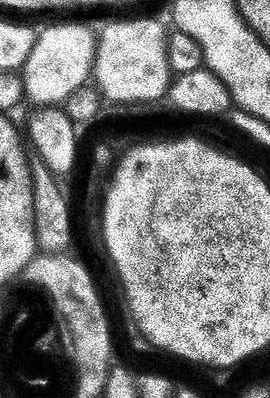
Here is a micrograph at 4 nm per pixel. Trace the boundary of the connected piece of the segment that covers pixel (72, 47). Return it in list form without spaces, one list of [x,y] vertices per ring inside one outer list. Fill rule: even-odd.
[[[58,24],[38,35],[37,44],[22,73],[25,80],[26,98],[37,107],[50,108],[63,105],[78,88],[87,85],[96,70],[99,39],[86,26]],[[90,77],[90,78],[89,78]]]

